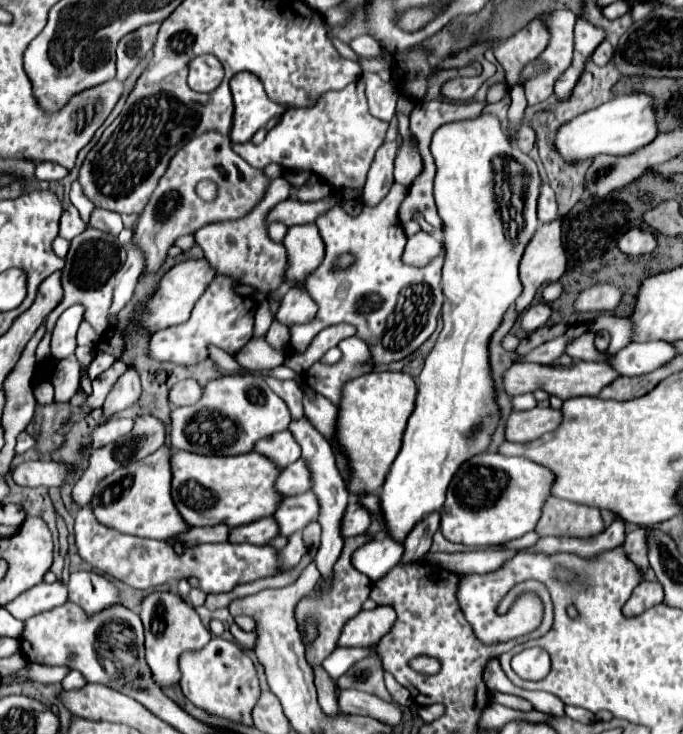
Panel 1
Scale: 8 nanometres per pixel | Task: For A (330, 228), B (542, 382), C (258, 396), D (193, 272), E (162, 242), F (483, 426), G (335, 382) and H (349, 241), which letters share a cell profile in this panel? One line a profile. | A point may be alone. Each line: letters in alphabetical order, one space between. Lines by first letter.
A H
B
C
D
E
F
G

